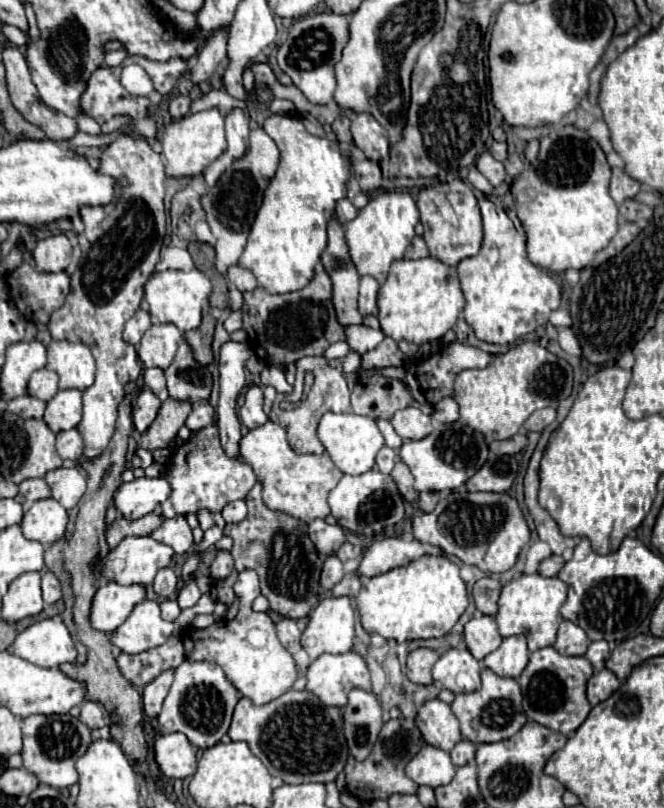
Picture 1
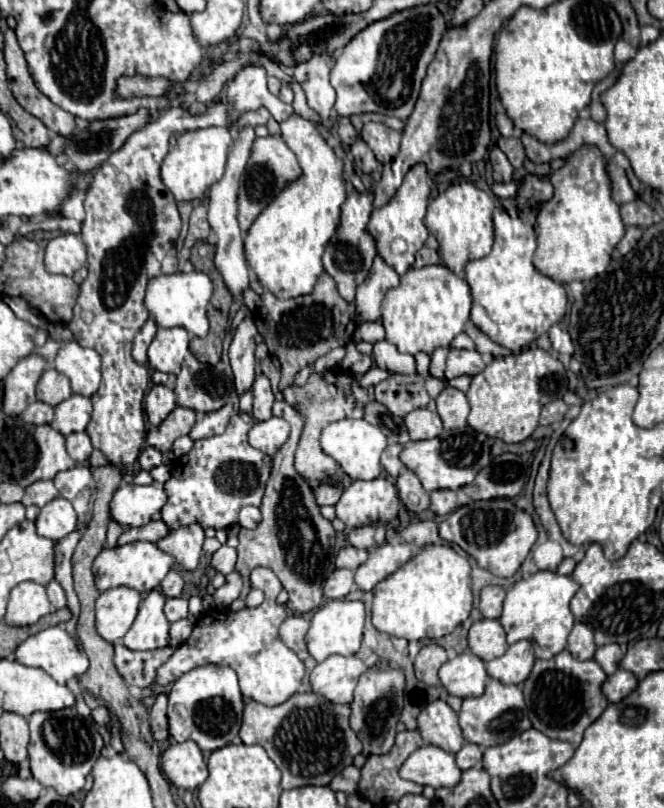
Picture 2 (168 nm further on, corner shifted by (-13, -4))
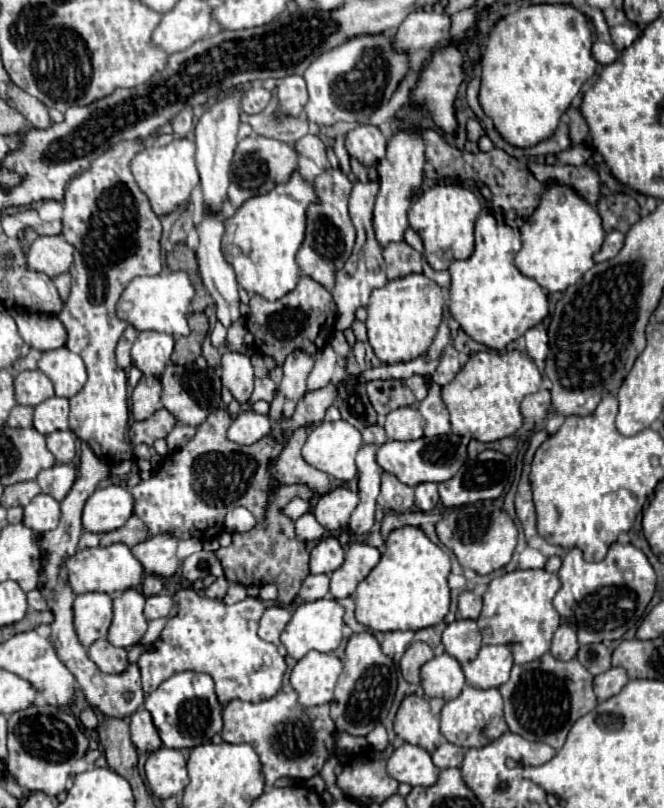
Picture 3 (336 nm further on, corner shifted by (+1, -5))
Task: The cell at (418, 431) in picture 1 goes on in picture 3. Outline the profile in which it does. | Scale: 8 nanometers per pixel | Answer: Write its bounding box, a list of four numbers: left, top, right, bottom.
[384,406,424,440]

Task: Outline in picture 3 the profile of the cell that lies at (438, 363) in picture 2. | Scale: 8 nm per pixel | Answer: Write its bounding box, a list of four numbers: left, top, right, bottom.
[420,378,450,436]

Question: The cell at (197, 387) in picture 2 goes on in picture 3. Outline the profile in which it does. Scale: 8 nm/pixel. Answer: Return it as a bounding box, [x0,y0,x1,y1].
[162,364,212,426]

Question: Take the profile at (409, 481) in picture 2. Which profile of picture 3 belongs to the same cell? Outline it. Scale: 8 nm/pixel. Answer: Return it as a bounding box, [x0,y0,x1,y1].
[378,474,414,512]

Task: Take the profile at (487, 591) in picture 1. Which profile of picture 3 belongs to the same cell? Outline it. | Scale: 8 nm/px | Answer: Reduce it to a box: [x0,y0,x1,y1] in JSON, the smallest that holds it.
[458,590,482,620]

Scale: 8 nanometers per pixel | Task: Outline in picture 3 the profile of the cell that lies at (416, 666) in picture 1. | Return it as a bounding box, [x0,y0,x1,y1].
[400,642,434,684]

